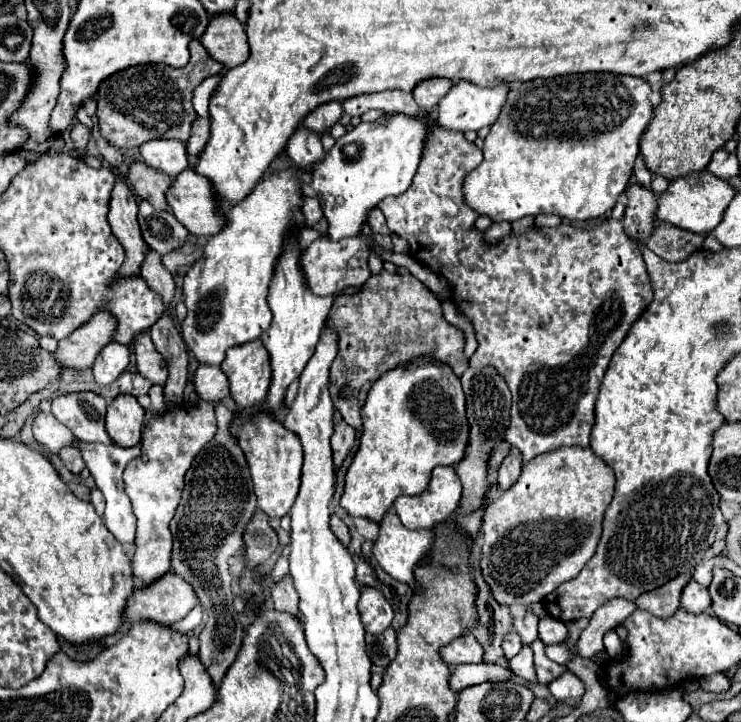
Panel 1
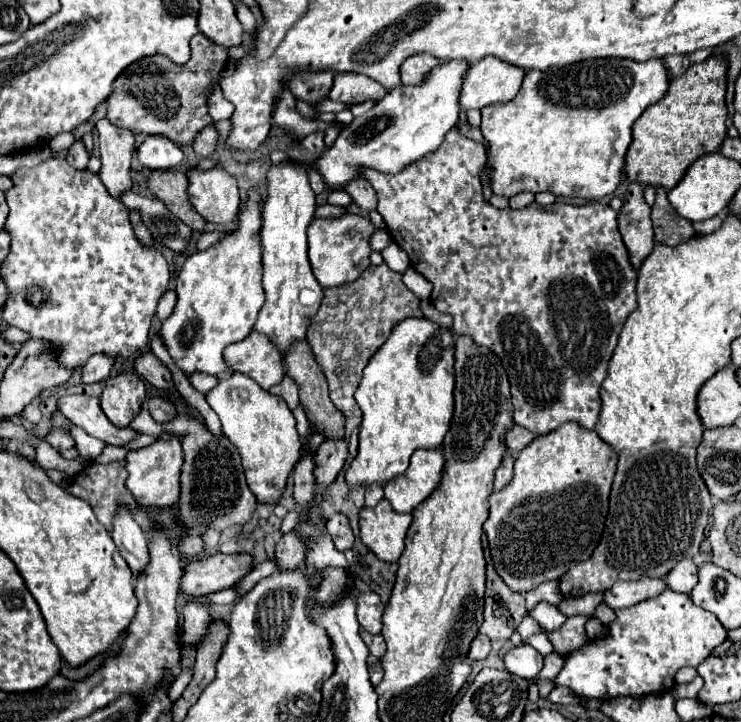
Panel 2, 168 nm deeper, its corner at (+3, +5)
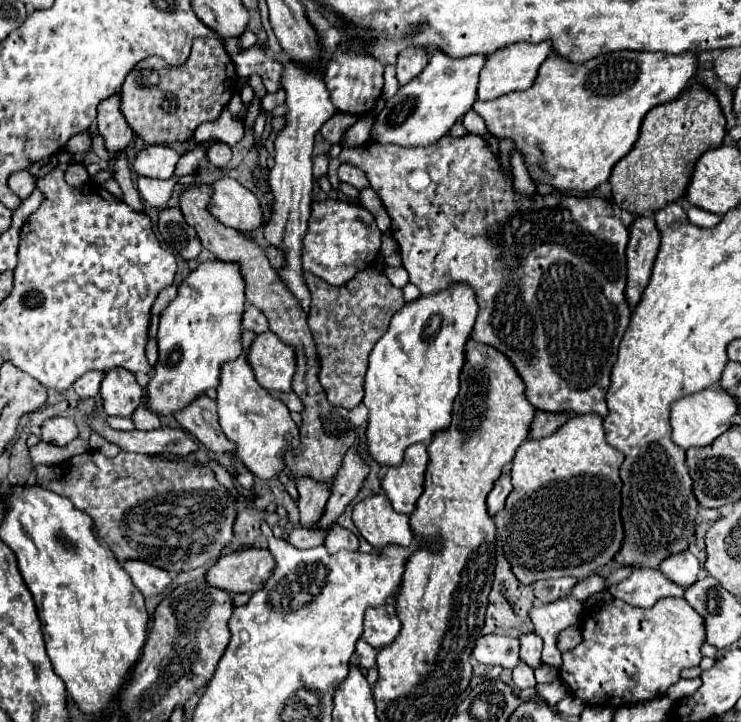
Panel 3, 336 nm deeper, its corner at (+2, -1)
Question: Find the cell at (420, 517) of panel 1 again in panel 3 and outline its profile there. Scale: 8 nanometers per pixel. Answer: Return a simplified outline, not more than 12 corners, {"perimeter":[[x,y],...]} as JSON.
{"perimeter":[[426,444],[408,446],[382,490],[396,512],[414,512],[422,494]]}

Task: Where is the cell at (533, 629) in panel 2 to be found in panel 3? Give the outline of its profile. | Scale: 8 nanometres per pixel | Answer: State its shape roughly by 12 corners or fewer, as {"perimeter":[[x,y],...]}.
{"perimeter":[[502,634],[478,638],[472,656],[512,670],[518,640]]}

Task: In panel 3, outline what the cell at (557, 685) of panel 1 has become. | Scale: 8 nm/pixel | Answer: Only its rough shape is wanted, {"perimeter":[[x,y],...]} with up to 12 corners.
{"perimeter":[[684,598],[584,610],[560,676],[590,706],[664,696],[698,666]]}

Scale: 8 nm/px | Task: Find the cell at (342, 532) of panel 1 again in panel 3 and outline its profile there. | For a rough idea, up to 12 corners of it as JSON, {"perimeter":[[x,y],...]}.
{"perimeter":[[334,524],[324,546],[330,554],[358,550],[358,538]]}

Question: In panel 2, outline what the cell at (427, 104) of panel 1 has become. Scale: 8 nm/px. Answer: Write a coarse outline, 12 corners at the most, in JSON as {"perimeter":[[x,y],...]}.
{"perimeter":[[411,56],[401,66],[401,82],[417,86],[441,60]]}

